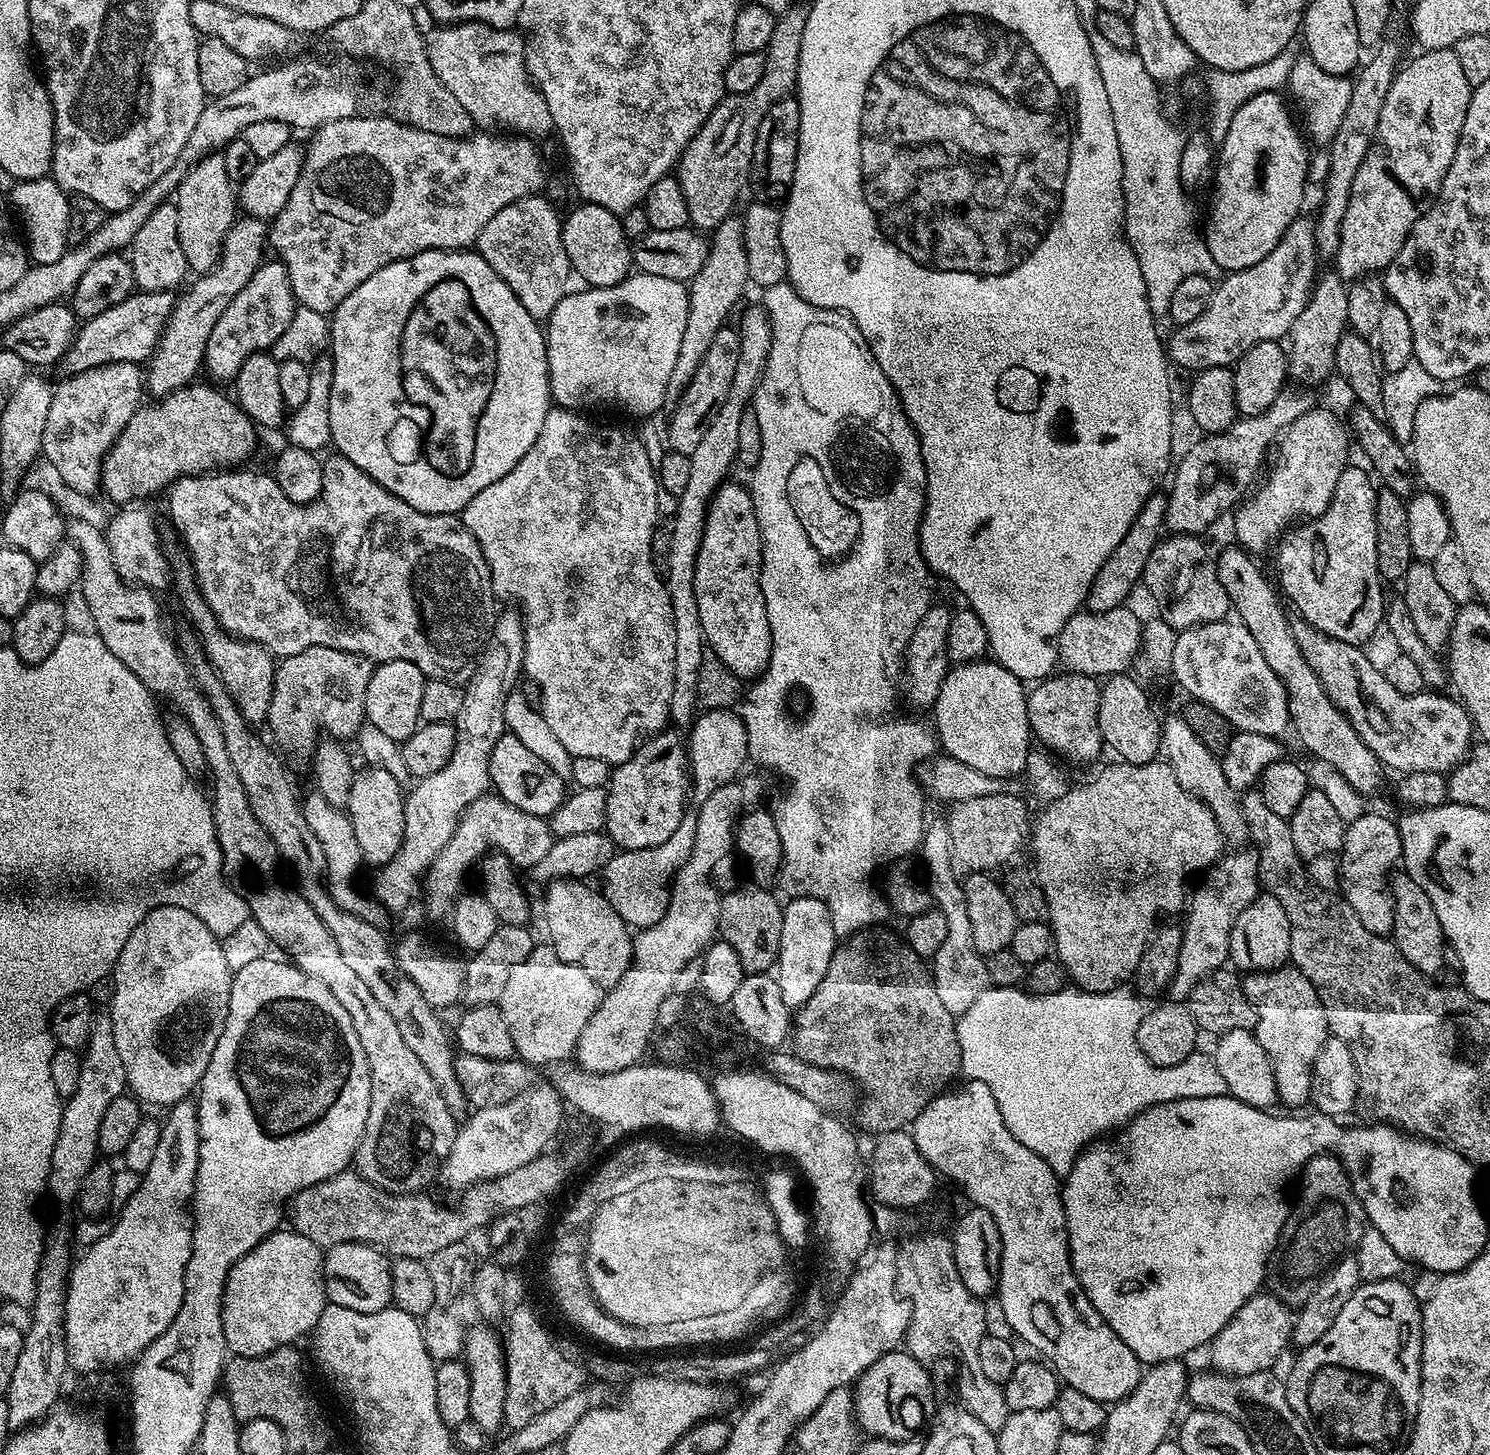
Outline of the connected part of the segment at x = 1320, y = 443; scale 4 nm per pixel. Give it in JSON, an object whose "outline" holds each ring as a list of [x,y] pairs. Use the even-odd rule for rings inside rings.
{"outline":[[[1314,406],[1309,412],[1301,414],[1279,437],[1279,444],[1272,469],[1264,485],[1257,490],[1252,504],[1245,503],[1239,509],[1241,512],[1235,513],[1237,541],[1252,554],[1266,547],[1272,539],[1275,541],[1293,522],[1301,518],[1315,518],[1325,512],[1342,470],[1350,464],[1349,429],[1328,406]]]}

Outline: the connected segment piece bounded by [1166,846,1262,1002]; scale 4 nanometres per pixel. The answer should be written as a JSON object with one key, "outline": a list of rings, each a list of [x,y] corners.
{"outline":[[[1244,846],[1230,852],[1207,869],[1203,877],[1204,885],[1193,896],[1191,893],[1187,901],[1188,917],[1182,921],[1183,936],[1177,972],[1166,989],[1167,995],[1172,995],[1169,997],[1173,1001],[1187,1001],[1198,981],[1229,963],[1230,934],[1234,930],[1234,922],[1238,914],[1242,914],[1242,910],[1246,910],[1246,906],[1250,906],[1250,902],[1254,902],[1256,897],[1261,895],[1262,885],[1256,871],[1255,851],[1251,847]]]}

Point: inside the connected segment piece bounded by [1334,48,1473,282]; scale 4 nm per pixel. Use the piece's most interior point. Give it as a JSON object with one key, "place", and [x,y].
{"place":[1417,134]}

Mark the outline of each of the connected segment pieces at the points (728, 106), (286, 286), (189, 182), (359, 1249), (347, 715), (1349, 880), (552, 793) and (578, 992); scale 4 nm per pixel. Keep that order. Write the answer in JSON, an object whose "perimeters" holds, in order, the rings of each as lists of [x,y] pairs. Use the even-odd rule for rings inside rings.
{"perimeters":[[[[800,2],[793,3],[792,7],[779,13],[774,34],[770,34],[770,42],[764,52],[764,69],[762,70],[762,82],[754,86],[746,94],[738,94],[731,98],[720,101],[706,118],[706,122],[700,127],[696,139],[686,146],[686,150],[680,156],[680,163],[675,169],[674,175],[680,182],[680,189],[684,195],[684,201],[688,207],[688,224],[697,230],[715,230],[722,221],[729,219],[732,203],[744,184],[744,179],[749,179],[754,168],[754,157],[758,152],[756,139],[758,138],[758,126],[762,126],[762,118],[766,118],[766,110],[774,106],[782,98],[793,95],[796,91],[796,79],[798,78],[798,58],[802,54],[802,34],[806,30],[806,18],[808,8],[800,5]]],[[[279,259],[270,260],[261,263],[250,282],[242,286],[242,290],[238,290],[234,302],[226,306],[222,318],[214,322],[214,330],[210,330],[203,367],[206,372],[208,368],[209,374],[216,380],[235,381],[238,370],[242,370],[242,362],[246,362],[246,358],[256,352],[271,349],[277,338],[290,326],[296,314],[298,305],[290,286],[288,270]]],[[[209,154],[189,168],[192,169],[181,175],[180,184],[174,193],[178,242],[182,242],[182,254],[186,254],[189,269],[196,274],[205,274],[220,263],[224,235],[232,229],[238,216],[238,198],[234,193],[234,181],[226,174],[223,155]]],[[[346,1242],[324,1252],[324,1294],[331,1303],[374,1314],[392,1304],[392,1265],[379,1247],[368,1243]]],[[[314,646],[283,657],[276,665],[266,719],[266,728],[276,739],[275,747],[281,753],[293,752],[296,756],[307,757],[316,748],[322,734],[339,742],[351,741],[366,722],[366,686],[373,667],[373,661],[365,656],[326,646]]],[[[1364,810],[1358,818],[1346,824],[1344,846],[1338,853],[1338,888],[1366,930],[1381,934],[1392,931],[1394,910],[1390,899],[1390,873],[1400,859],[1400,829],[1395,819],[1387,820],[1380,812]]],[[[513,734],[500,736],[490,754],[488,778],[495,795],[510,802],[510,806],[535,816],[547,817],[565,800],[564,782],[561,777],[550,775],[547,766],[538,758],[535,747],[528,745],[527,748],[526,745],[524,740],[519,740]]],[[[551,946],[533,947],[525,960],[518,962],[514,970],[510,970],[510,978],[502,989],[502,998],[498,1007],[502,1018],[506,1018],[506,1026],[510,1026],[510,1038],[514,1038],[515,1055],[529,1066],[536,1064],[552,1064],[555,1060],[564,1060],[573,1055],[576,1043],[582,1034],[582,1026],[594,1014],[594,1010],[602,1003],[602,989],[596,985],[594,978],[582,970],[582,966],[566,962]]]]}

